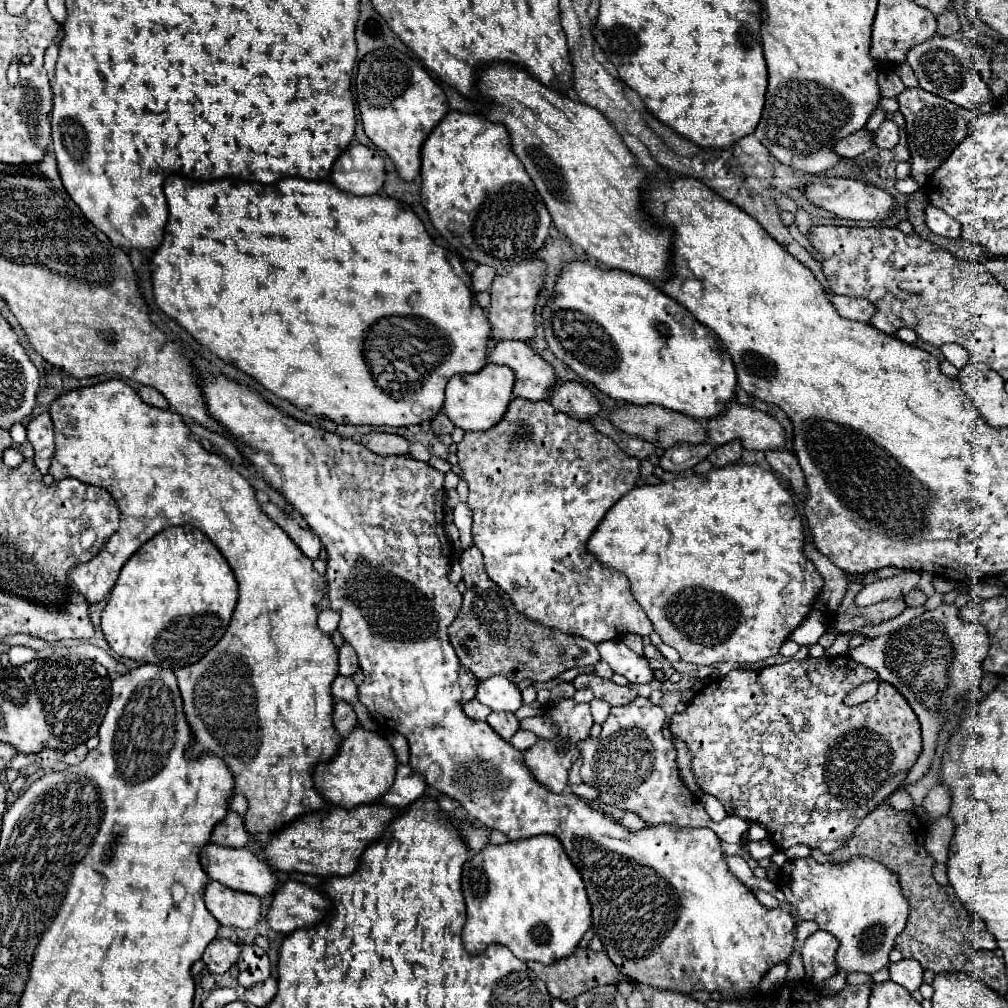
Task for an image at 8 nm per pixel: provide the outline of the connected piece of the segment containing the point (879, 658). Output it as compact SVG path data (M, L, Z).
M942 603L940 607L922 613L900 629L866 639L860 647L850 649L848 655L880 675L880 681L894 685L910 703L922 725L922 755L906 777L906 785L918 781L930 767L934 753L936 735L942 727L946 711L956 703L956 699L968 689L980 687L982 661L988 649L988 633L982 625L960 619L960 613L954 605Z

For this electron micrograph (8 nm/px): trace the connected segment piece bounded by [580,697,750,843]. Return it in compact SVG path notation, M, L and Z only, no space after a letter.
M644 697L610 709L600 737L580 743L584 761L580 769L582 781L600 793L602 803L618 809L630 809L648 825L670 823L678 827L708 827L720 837L720 841L740 843L742 833L748 831L750 823L738 817L726 817L724 823L710 821L698 797L680 779L674 743L662 737L664 719L666 715L662 707L654 707L650 699Z

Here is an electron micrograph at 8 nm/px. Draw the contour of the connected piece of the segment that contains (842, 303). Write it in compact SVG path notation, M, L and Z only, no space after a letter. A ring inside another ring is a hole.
M830 295L830 301L842 317L852 319L852 321L866 323L874 313L874 307L866 299L856 299L856 297L846 297L846 295Z

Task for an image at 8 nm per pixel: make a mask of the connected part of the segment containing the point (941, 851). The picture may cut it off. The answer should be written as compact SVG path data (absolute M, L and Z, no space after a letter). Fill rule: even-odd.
M940 817L928 827L928 837L926 837L926 851L934 857L936 863L946 863L948 861L948 843L954 835L954 825L948 821L948 817Z

